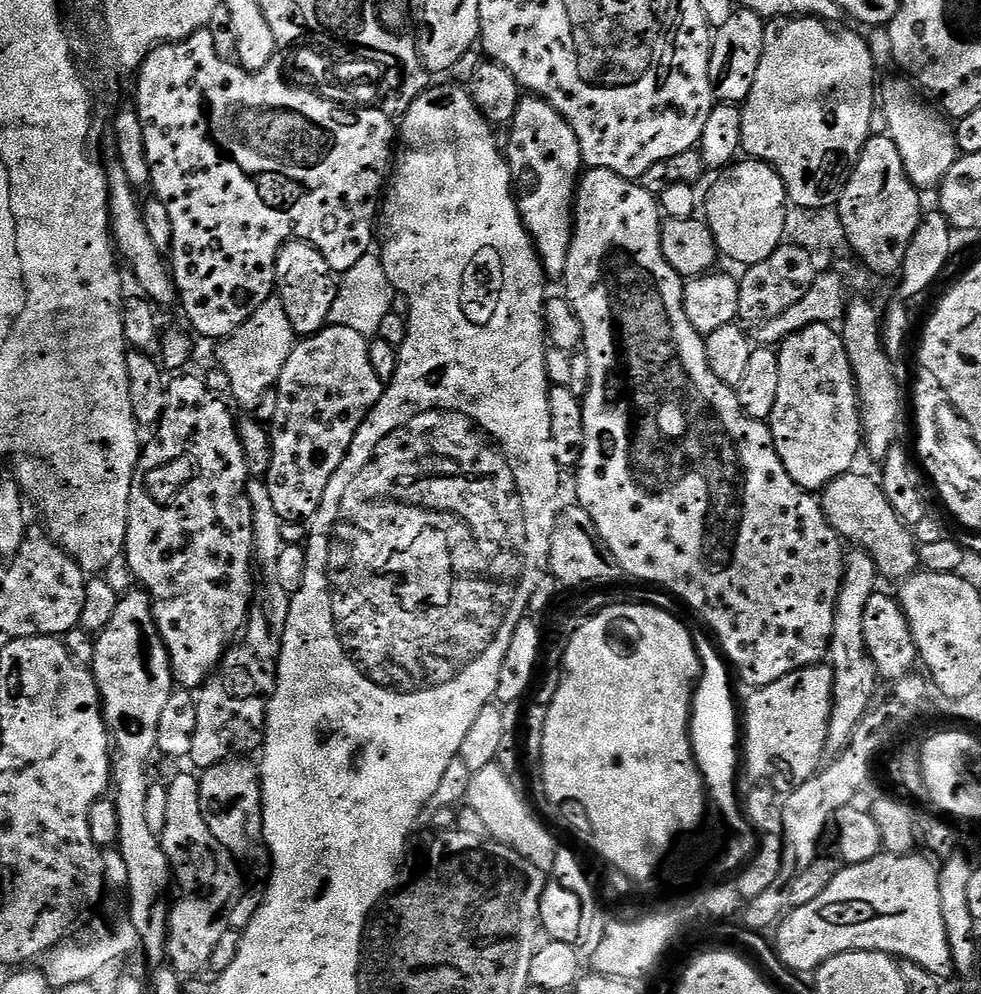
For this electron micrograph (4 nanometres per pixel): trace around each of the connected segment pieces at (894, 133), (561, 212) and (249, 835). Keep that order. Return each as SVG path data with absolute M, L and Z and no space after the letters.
M907 79L904 80L892 80L882 88L882 100L884 96L882 116L888 123L887 135L891 136L898 146L898 154L902 154L906 174L917 189L935 189L943 182L945 174L956 165L958 159L956 134L953 125L939 111L936 113L934 109L927 108L912 93L913 85Z
M528 94L521 99L519 110L512 119L510 131L512 131L512 141L509 142L508 148L506 144L506 159L508 168L512 172L514 195L520 217L529 234L532 235L532 244L535 245L536 252L540 255L547 275L552 278L563 277L568 265L576 193L584 164L580 153L580 143L570 122L566 122L566 118L562 118L562 114L543 96Z
M237 758L205 769L199 777L200 809L214 838L236 857L253 881L260 882L269 875L270 860L266 855L262 819L262 779L259 767L252 762Z

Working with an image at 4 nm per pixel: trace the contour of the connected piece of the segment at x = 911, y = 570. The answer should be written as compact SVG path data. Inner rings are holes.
M853 470L830 482L822 493L824 513L830 526L845 541L853 540L857 549L872 555L877 573L888 580L903 582L915 576L920 565L920 553L915 535L909 525L903 524L894 514L894 506L886 498L883 487L868 476L859 476Z

